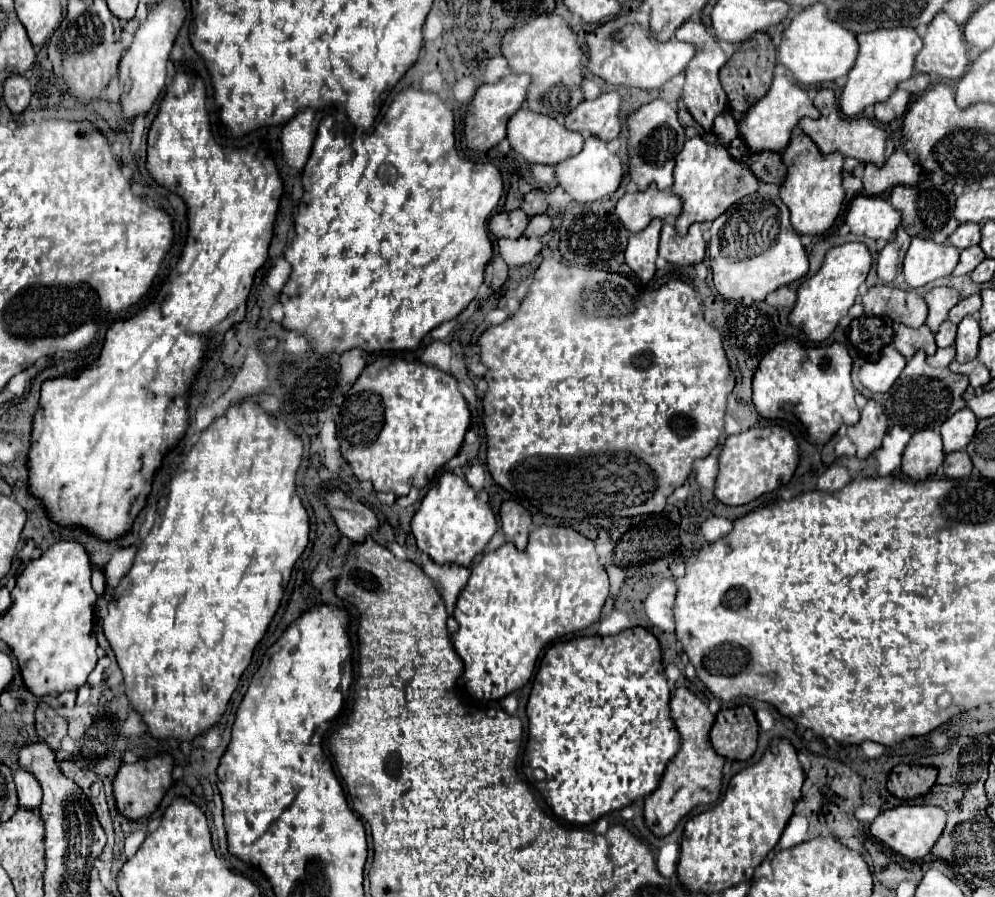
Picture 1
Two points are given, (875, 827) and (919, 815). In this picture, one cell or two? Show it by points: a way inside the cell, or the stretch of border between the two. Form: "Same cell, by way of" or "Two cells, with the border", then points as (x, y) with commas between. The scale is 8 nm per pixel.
Same cell, by way of (898, 823)

